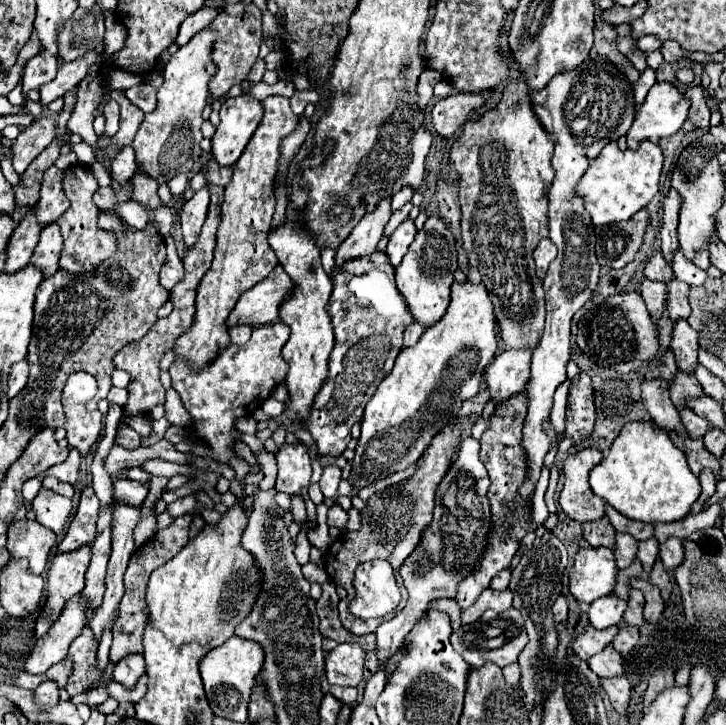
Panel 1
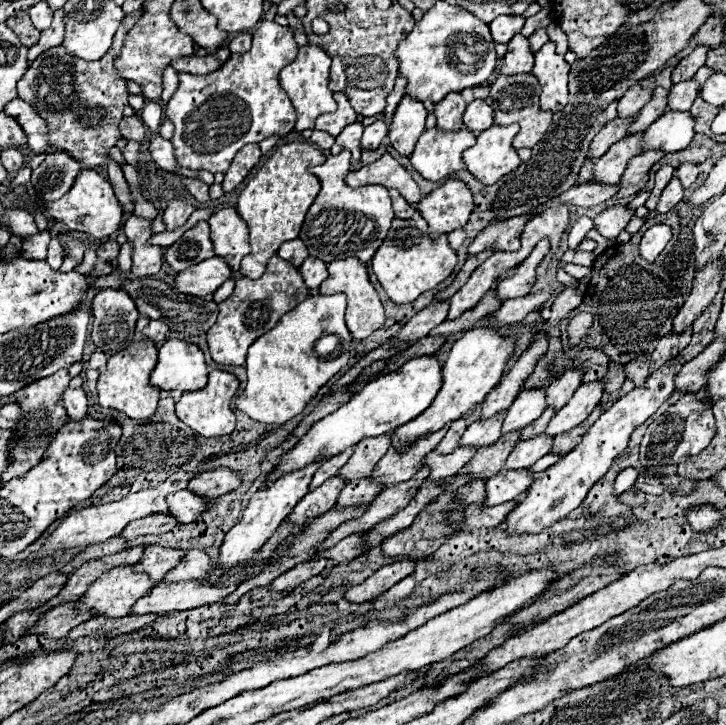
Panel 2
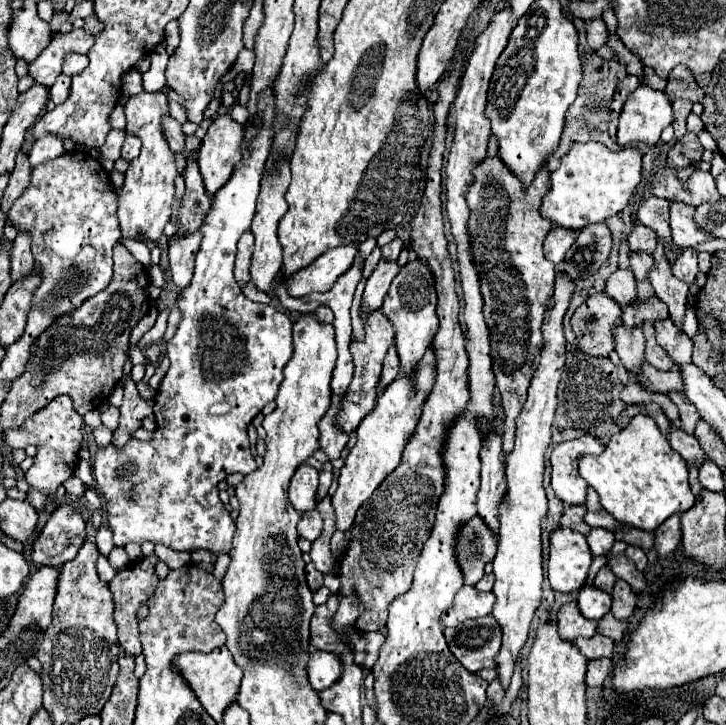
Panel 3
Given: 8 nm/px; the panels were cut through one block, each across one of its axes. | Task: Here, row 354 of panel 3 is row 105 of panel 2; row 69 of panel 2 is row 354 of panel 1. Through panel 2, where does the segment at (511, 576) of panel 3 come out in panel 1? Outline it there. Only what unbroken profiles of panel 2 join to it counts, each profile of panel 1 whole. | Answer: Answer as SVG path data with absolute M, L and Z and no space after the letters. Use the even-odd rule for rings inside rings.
M592 52L582 64L578 64L578 68L574 68L574 72L558 72L558 76L554 76L554 80L550 80L550 84L546 84L546 88L542 88L542 92L530 92L532 98L532 106L534 112L538 116L538 120L542 122L542 126L550 132L556 148L554 148L554 156L552 156L552 168L556 170L556 178L550 186L550 240L558 246L558 256L556 260L550 264L546 278L544 278L544 292L546 292L546 326L542 332L542 338L538 342L538 346L534 348L534 356L532 356L532 374L530 374L530 382L528 382L528 416L524 422L524 438L522 438L522 446L526 450L528 456L528 480L526 484L522 484L518 488L518 492L526 498L532 496L534 486L538 482L540 476L540 468L544 462L544 456L550 448L550 438L542 432L542 422L550 416L550 408L552 408L552 396L556 392L556 388L566 380L566 362L570 360L570 324L572 324L572 316L588 302L588 298L592 296L598 278L600 278L600 264L596 260L596 252L594 252L594 226L590 220L590 214L586 212L580 196L574 196L574 188L578 184L578 180L584 176L586 168L590 166L590 162L600 154L600 150L610 144L610 142L618 142L620 136L626 136L626 132L630 130L630 124L634 120L634 112L636 112L636 104L634 104L634 90L632 84L628 82L626 76L618 76L616 66L606 58L600 56L596 52Z

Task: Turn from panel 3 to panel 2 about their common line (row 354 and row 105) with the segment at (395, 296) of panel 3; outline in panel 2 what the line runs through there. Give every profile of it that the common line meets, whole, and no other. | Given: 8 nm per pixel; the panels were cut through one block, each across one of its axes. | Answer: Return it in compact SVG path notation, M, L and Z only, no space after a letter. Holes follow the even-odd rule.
M404 96L402 102L398 104L392 124L390 124L390 144L396 148L398 154L402 156L410 156L410 152L414 152L414 144L418 142L418 136L426 130L424 122L426 122L428 112L424 110L424 104Z

